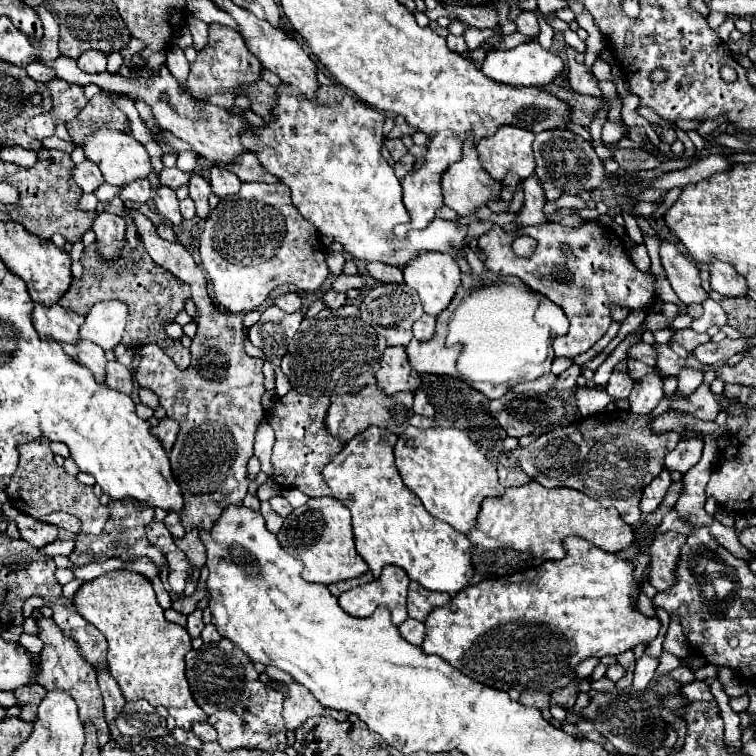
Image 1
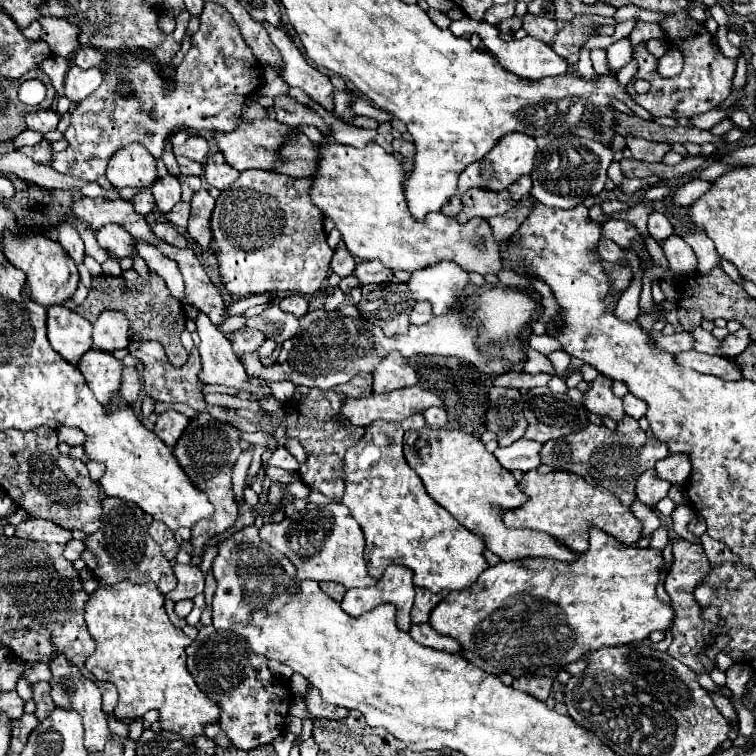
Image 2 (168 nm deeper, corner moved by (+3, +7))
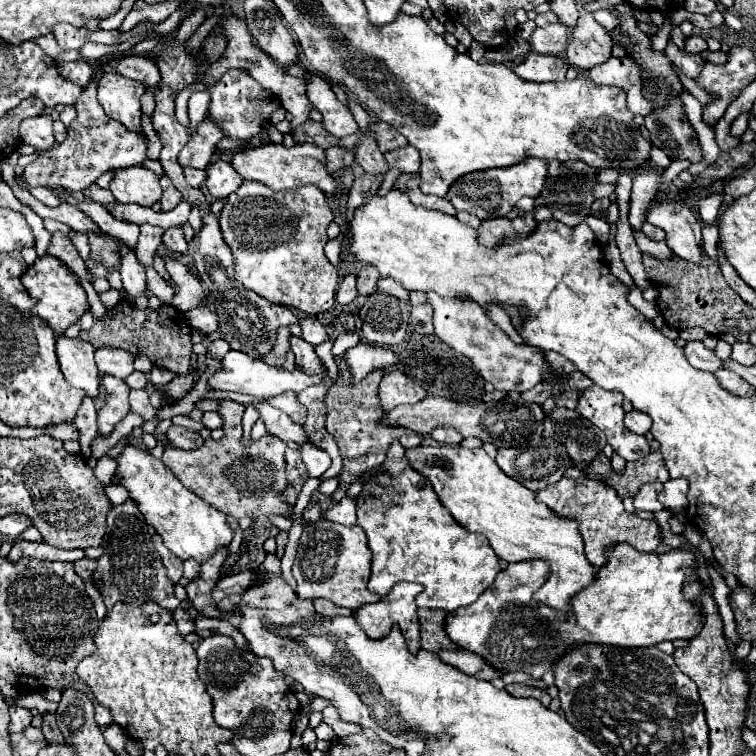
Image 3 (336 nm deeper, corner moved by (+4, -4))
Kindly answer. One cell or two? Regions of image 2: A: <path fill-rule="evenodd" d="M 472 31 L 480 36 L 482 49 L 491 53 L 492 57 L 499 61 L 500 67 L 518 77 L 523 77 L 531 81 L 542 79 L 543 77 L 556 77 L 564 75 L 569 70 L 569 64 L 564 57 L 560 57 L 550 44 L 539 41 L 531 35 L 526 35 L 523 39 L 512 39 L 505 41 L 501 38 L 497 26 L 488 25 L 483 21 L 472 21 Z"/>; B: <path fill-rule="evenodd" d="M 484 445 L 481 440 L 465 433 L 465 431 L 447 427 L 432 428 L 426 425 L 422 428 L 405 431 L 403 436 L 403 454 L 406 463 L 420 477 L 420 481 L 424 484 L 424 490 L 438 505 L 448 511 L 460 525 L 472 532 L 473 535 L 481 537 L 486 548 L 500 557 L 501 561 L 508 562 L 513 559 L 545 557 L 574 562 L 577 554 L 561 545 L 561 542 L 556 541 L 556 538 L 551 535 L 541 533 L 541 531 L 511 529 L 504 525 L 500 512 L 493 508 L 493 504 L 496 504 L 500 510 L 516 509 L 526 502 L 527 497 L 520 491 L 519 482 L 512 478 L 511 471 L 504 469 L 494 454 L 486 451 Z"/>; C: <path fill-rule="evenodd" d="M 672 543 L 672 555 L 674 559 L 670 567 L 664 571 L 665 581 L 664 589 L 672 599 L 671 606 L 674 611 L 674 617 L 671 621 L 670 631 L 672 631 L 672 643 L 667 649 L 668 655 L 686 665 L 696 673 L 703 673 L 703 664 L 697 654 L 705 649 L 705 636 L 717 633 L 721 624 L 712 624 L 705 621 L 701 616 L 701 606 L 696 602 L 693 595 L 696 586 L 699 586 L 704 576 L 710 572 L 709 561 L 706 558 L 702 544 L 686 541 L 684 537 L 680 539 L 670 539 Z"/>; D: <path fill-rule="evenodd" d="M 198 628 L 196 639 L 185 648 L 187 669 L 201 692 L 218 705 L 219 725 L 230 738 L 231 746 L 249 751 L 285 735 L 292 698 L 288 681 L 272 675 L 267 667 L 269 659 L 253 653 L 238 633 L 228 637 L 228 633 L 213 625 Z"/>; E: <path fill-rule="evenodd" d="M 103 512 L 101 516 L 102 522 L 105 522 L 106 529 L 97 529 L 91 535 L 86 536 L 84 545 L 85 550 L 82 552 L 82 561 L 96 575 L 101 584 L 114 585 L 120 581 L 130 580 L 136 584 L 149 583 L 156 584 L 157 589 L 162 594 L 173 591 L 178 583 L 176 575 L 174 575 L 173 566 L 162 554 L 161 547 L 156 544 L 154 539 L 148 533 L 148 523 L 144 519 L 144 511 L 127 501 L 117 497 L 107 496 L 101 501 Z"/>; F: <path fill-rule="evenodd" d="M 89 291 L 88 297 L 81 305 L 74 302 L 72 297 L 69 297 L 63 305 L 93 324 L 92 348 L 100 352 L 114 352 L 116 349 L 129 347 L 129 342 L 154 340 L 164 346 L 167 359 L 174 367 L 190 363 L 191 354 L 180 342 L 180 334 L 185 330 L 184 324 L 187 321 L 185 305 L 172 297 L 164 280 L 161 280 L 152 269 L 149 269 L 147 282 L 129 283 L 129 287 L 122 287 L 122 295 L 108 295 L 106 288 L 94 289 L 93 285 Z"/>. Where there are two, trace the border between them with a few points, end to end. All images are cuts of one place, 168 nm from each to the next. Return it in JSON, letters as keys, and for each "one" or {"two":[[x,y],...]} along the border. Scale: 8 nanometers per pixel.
{"A":"one","B":"one","C":"one","D":"one","E":"one","F":{"two":[[93,324],[95,319],[105,309],[120,310],[128,322],[129,341]]}}

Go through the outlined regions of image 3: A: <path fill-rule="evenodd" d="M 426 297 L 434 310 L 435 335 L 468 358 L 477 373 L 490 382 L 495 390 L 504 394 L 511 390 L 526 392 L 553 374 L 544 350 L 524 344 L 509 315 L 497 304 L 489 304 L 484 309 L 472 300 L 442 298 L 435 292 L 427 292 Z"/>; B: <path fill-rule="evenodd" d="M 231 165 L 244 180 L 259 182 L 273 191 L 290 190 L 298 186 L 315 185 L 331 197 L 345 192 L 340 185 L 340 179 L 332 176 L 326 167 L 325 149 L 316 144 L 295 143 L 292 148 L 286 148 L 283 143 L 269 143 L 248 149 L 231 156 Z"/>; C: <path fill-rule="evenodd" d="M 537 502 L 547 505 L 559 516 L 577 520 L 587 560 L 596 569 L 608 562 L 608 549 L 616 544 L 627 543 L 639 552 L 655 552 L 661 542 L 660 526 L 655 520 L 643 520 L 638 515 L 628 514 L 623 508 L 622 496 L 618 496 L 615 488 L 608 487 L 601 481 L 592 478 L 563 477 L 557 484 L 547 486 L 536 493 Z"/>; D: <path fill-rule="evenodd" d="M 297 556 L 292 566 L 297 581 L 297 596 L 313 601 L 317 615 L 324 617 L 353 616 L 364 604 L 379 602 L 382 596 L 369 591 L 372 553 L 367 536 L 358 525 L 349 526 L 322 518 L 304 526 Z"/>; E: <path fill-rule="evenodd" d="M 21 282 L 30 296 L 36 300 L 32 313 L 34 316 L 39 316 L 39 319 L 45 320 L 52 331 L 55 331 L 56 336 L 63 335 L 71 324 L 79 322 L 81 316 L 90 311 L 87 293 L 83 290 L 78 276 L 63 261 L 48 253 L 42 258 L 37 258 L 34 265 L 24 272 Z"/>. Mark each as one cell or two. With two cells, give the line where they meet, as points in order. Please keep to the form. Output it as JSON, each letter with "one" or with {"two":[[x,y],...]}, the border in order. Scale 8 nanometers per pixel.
{"A":{"two":[[484,309],[516,343],[523,343]]},"B":"one","C":"one","D":{"two":[[313,601],[316,598],[323,598],[339,606],[348,607],[353,611]]},"E":"one"}

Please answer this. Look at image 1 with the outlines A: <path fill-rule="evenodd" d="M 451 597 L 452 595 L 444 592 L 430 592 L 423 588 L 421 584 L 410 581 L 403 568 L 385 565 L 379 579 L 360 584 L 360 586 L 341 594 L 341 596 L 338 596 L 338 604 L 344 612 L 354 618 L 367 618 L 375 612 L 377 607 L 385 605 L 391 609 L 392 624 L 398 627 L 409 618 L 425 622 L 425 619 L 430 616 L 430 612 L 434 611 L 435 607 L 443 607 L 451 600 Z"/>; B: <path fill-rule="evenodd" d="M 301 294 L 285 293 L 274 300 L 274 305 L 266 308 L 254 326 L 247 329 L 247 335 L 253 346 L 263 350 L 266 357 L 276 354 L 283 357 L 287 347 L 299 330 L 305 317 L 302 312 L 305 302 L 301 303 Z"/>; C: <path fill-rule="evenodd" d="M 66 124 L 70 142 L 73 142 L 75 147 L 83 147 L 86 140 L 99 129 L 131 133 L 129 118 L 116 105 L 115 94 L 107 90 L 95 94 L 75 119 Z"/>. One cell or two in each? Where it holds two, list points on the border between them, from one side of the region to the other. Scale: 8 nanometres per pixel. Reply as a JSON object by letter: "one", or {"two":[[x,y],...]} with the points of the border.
{"A":{"two":[[410,581],[406,601],[407,615],[409,617]]},"B":{"two":[[274,305],[287,312],[301,311]]},"C":"one"}

